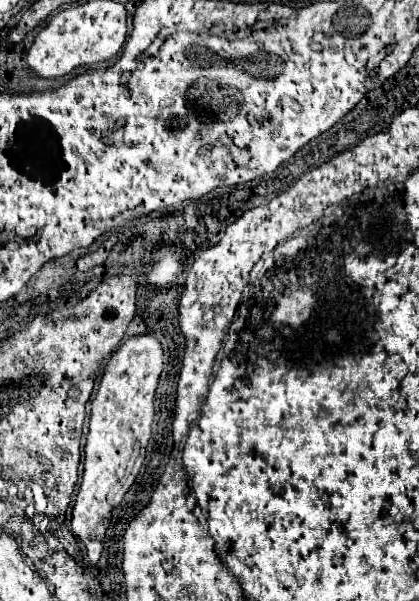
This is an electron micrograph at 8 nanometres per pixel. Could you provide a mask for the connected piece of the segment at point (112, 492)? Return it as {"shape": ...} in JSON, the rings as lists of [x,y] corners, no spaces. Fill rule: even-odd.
{"shape":[[[138,334],[128,338],[112,354],[104,368],[98,394],[90,408],[88,438],[84,446],[84,476],[70,520],[74,536],[78,536],[88,550],[86,554],[90,564],[98,562],[112,510],[120,504],[128,488],[134,484],[132,478],[137,477],[144,462],[154,418],[152,400],[162,372],[162,362],[164,350],[160,342],[152,334]],[[120,442],[126,444],[124,450],[120,448]]]}

